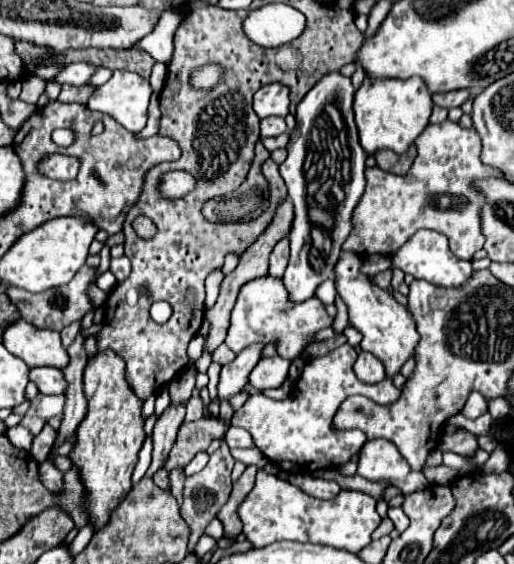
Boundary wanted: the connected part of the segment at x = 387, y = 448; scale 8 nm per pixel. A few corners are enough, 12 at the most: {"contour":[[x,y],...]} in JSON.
{"contour":[[394,443],[360,449],[358,475],[386,481],[402,495],[428,487]]}

